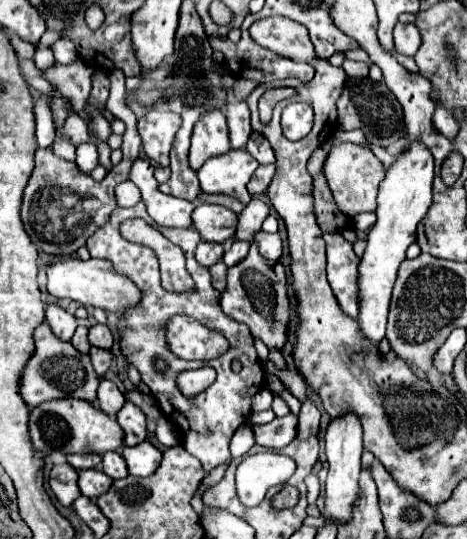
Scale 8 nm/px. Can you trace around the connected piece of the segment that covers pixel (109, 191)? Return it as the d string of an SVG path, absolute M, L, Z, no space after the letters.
M112 71L110 75L110 97L108 97L108 111L122 119L126 123L126 133L122 141L122 161L114 165L108 175L96 183L86 173L78 171L76 165L70 161L64 161L52 153L50 147L36 151L36 167L28 179L28 185L24 189L24 201L22 201L22 223L26 233L30 235L32 243L42 249L44 253L58 255L58 257L70 257L76 253L76 249L84 247L88 237L94 235L96 229L108 223L110 211L116 207L114 199L114 187L120 181L128 179L128 169L132 167L132 161L140 157L140 135L136 129L136 115L124 105L126 87L124 87L124 73Z

